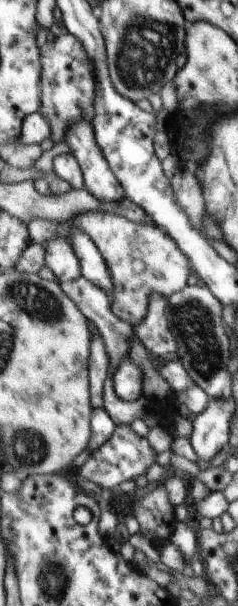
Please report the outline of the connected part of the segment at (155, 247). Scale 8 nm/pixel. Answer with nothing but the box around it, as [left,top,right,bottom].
[70,212,192,326]

